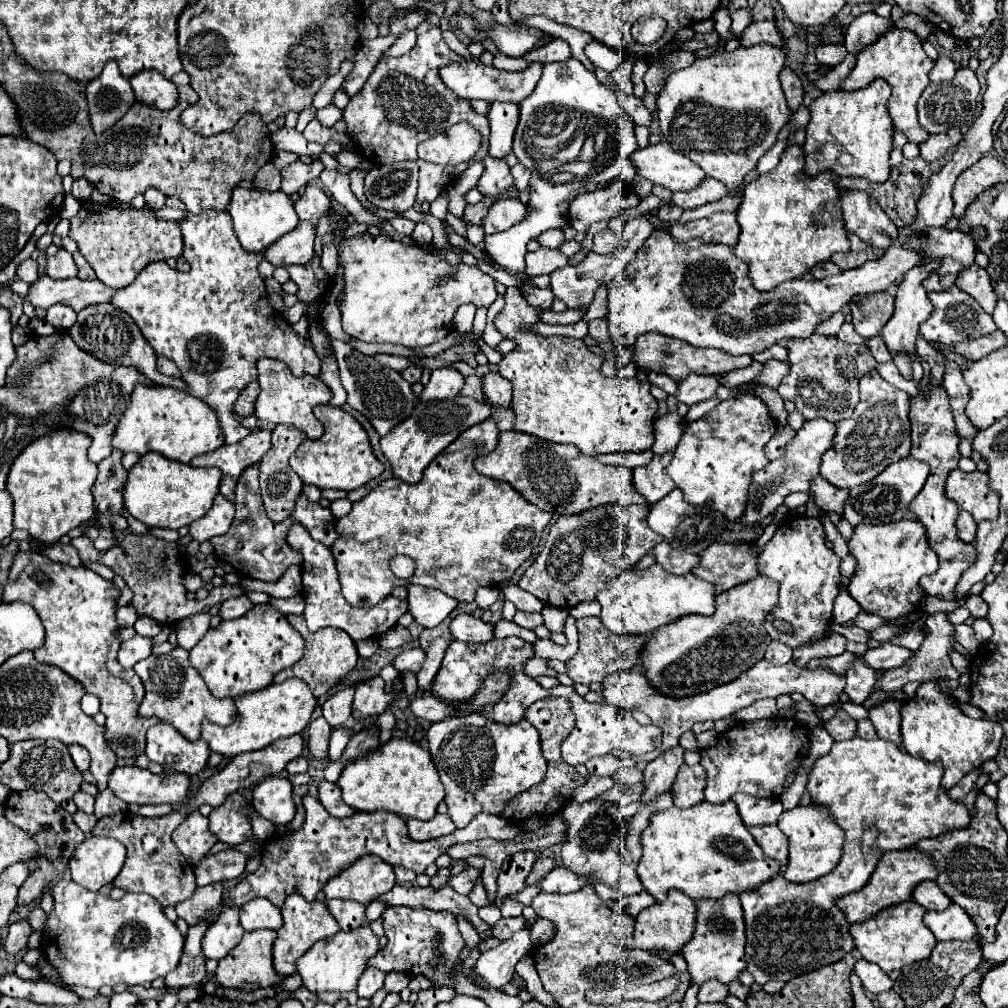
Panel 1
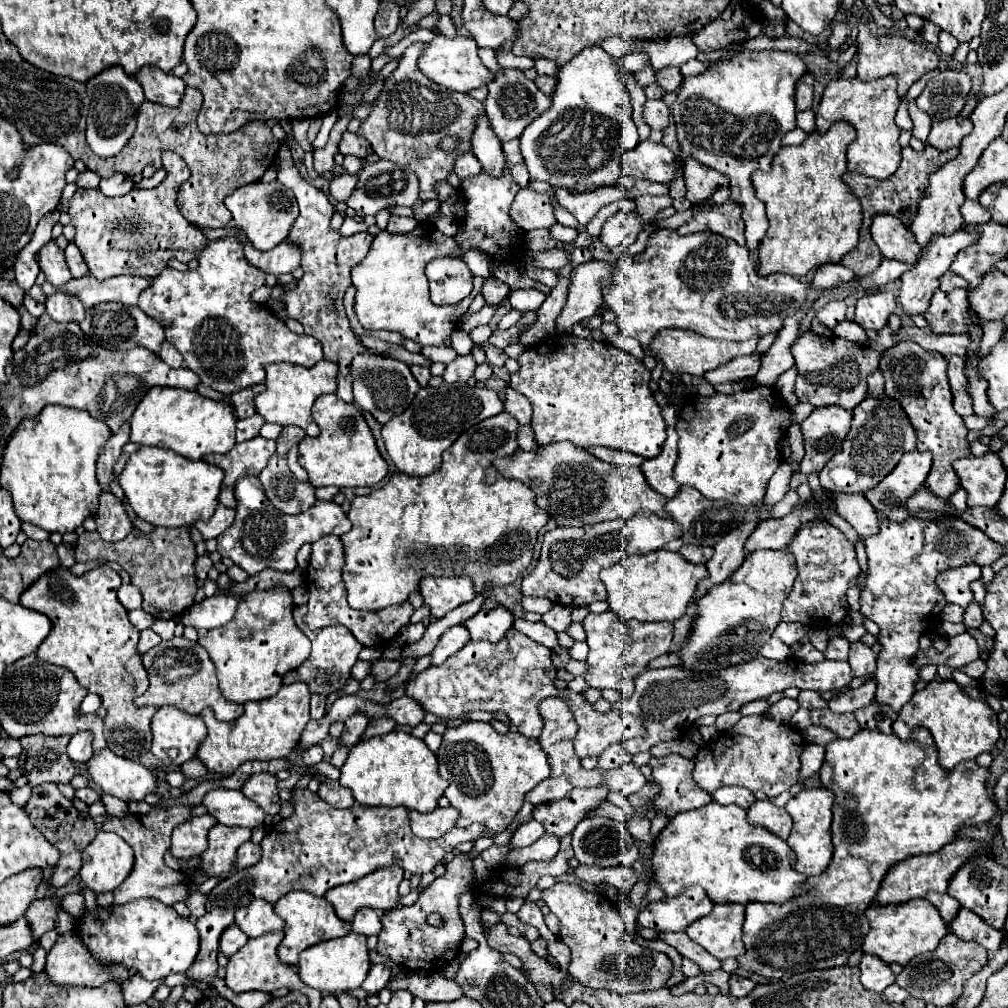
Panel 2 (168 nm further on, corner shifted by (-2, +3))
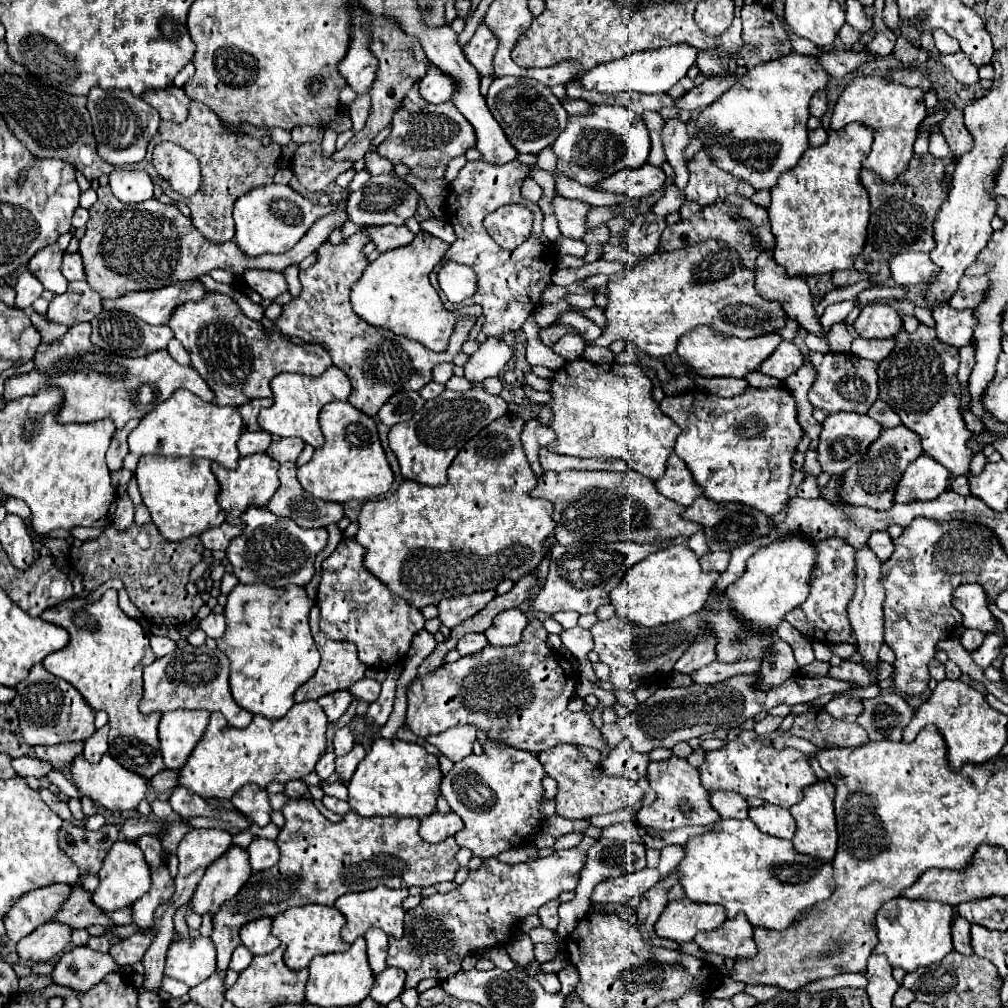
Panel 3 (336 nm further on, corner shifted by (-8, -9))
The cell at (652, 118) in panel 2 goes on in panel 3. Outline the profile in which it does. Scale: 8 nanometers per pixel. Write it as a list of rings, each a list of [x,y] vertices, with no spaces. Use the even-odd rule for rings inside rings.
[[[668,118],[664,120],[664,128],[662,128],[662,144],[664,144],[664,152],[666,158],[670,162],[670,166],[674,168],[674,184],[680,192],[684,192],[686,182],[688,182],[688,168],[684,162],[684,148],[688,144],[690,136],[688,136],[688,128],[682,120],[678,118]]]

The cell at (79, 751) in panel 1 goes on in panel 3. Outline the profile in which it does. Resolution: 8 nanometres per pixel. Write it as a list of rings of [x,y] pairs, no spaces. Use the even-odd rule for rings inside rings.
[[[108,724],[102,726],[102,728],[98,728],[96,732],[94,732],[94,736],[92,738],[88,738],[86,742],[84,742],[84,758],[88,760],[88,762],[94,762],[94,764],[98,764],[100,762],[100,758],[106,754],[109,750],[109,742],[108,742],[108,733],[110,727]]]

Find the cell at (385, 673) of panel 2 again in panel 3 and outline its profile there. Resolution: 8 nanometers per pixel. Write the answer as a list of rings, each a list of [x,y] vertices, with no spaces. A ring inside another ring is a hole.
[[[362,678],[358,680],[352,688],[348,688],[356,700],[366,700],[366,702],[374,702],[380,694],[380,682],[372,680],[372,678]]]

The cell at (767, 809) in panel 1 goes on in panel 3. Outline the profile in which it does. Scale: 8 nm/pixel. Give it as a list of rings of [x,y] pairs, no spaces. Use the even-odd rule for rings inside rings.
[[[712,792],[710,804],[720,814],[720,818],[738,818],[738,820],[748,818],[750,806],[736,792]]]

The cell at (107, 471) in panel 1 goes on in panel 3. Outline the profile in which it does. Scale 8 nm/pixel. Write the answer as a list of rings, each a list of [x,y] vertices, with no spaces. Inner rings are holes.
[[[130,420],[122,430],[116,430],[112,442],[110,442],[110,448],[106,452],[106,464],[108,464],[108,470],[110,472],[118,472],[122,470],[122,462],[128,454],[128,444],[126,444],[126,438],[128,434],[138,426],[138,420]]]

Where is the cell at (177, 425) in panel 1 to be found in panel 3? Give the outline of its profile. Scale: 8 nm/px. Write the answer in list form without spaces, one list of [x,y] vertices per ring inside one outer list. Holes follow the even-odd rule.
[[[176,390],[166,402],[158,404],[150,414],[146,414],[136,430],[128,436],[128,446],[132,454],[146,456],[170,456],[170,458],[208,458],[232,470],[238,464],[240,452],[236,448],[242,436],[242,416],[232,406],[216,406],[196,398],[188,390]]]

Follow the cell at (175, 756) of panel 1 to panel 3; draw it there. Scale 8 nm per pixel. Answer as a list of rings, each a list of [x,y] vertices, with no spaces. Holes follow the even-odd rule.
[[[174,710],[164,712],[158,736],[160,750],[168,770],[180,770],[188,762],[188,756],[202,740],[210,714],[206,710]]]

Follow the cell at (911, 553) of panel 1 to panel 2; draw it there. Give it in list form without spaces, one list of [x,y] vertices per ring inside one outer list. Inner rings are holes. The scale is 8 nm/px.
[[[916,516],[902,522],[882,520],[880,532],[866,538],[864,544],[868,554],[868,576],[860,594],[860,612],[878,624],[878,642],[882,646],[880,654],[876,656],[878,668],[874,672],[876,700],[890,704],[894,712],[898,712],[912,698],[914,686],[920,678],[918,666],[912,664],[914,656],[918,654],[918,640],[936,626],[936,604],[938,622],[940,612],[946,606],[946,600],[934,582],[936,576],[948,568],[958,568],[972,562],[978,566],[990,566],[1004,554],[1004,548],[956,516],[942,520],[926,520]]]

